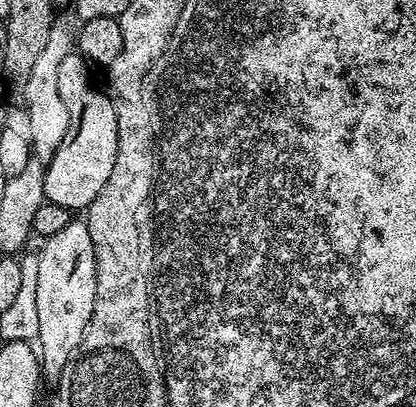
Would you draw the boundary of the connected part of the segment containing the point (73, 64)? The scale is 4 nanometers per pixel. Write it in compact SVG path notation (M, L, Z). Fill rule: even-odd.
M73 51L61 62L57 75L57 91L65 103L71 118L69 119L69 131L65 131L65 139L61 139L61 147L53 155L51 161L46 162L43 175L46 200L57 203L57 207L65 207L72 211L86 210L87 206L101 195L101 187L109 183L109 175L113 175L113 163L117 159L117 115L110 96L91 86L92 66L87 58L79 52Z

